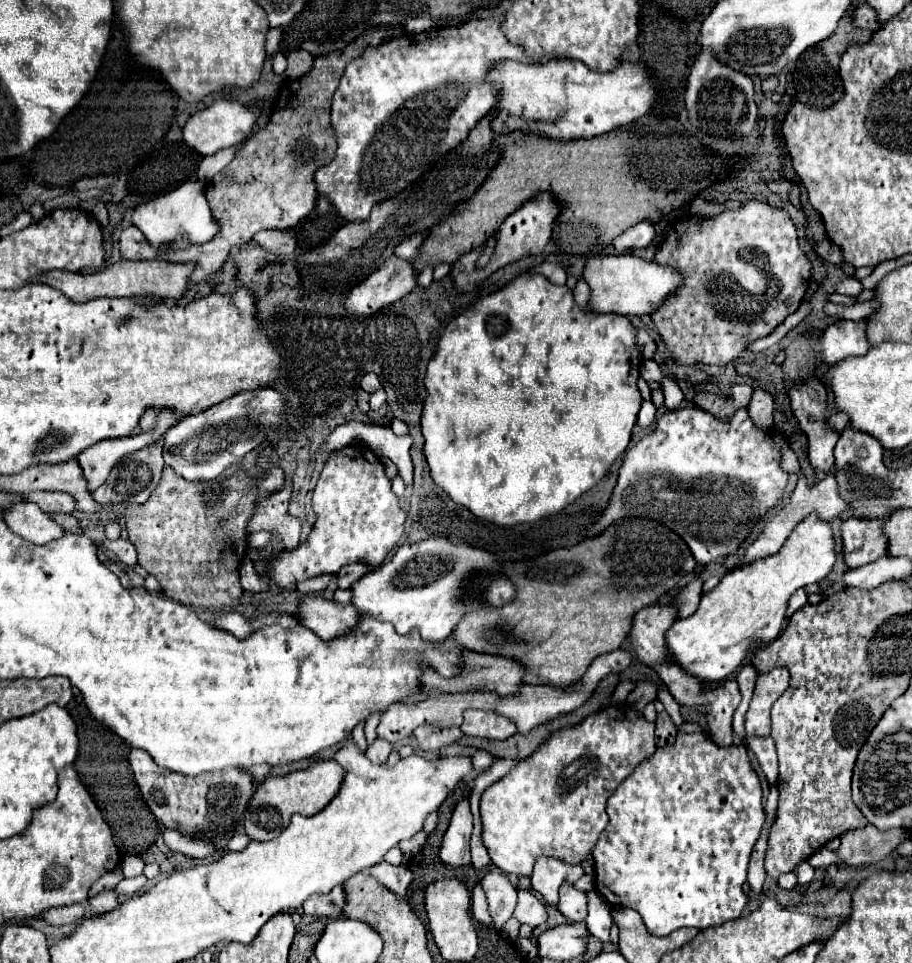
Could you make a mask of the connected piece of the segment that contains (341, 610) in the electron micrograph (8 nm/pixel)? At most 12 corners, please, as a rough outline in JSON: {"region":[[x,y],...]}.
{"region":[[307,595],[297,615],[321,639],[359,625],[355,607]]}

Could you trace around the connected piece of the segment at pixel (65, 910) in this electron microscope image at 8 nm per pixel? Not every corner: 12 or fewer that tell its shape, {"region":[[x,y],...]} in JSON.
{"region":[[83,905],[55,907],[39,915],[53,927],[83,917]]}

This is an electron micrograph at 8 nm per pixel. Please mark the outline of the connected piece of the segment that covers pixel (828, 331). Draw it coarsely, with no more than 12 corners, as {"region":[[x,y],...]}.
{"region":[[833,321],[819,335],[827,365],[869,351],[865,323]]}

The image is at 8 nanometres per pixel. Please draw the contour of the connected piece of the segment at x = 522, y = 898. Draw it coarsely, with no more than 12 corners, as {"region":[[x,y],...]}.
{"region":[[519,891],[513,917],[531,927],[547,921],[547,909],[533,891]]}

